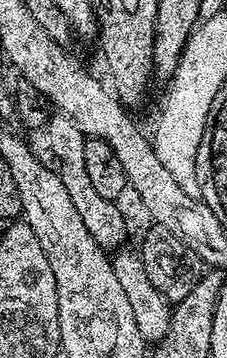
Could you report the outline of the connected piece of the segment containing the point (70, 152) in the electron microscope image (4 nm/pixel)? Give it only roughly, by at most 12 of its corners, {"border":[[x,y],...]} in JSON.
{"border":[[55,113],[45,135],[55,168],[91,237],[120,248],[127,223],[84,166],[86,136]]}

